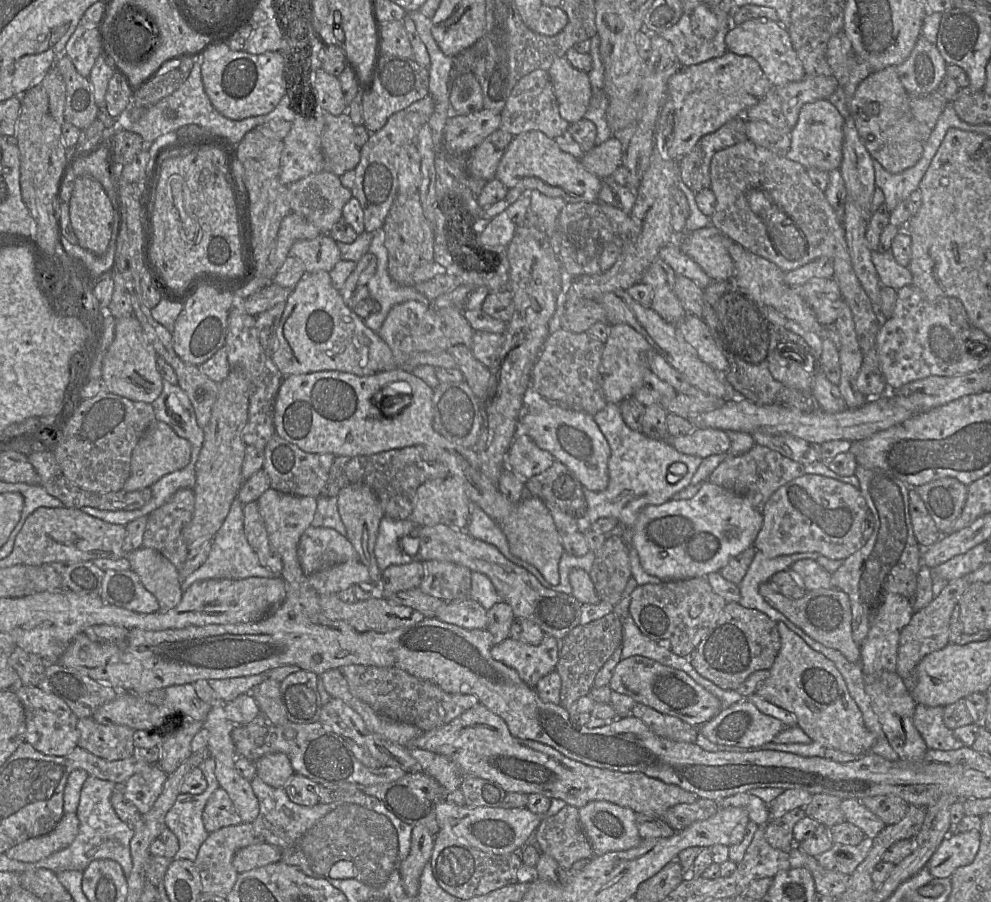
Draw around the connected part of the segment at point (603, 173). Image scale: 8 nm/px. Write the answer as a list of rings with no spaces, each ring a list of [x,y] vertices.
[[[615,137],[583,153],[580,163],[596,177],[607,179],[622,164],[622,146]]]

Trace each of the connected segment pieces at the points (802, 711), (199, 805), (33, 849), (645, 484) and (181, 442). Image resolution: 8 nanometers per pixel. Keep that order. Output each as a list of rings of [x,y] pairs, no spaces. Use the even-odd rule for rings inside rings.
[[[777,622],[777,630],[780,638],[779,652],[769,669],[769,677],[758,684],[755,694],[792,713],[796,725],[813,742],[857,756],[869,753],[875,735],[865,727],[862,713],[834,663],[811,649],[783,622]]]
[[[207,756],[200,764],[207,781],[207,789],[199,794],[180,794],[166,815],[165,824],[178,838],[179,850],[174,859],[187,859],[194,863],[199,849],[207,839],[202,814],[207,800],[220,786],[215,776],[215,761]]]
[[[65,813],[56,827],[43,836],[30,838],[5,852],[6,857],[22,862],[37,862],[72,844],[79,831],[76,813]]]
[[[607,403],[593,418],[610,447],[609,482],[607,488],[600,492],[591,491],[583,486],[588,505],[584,524],[593,524],[599,518],[617,519],[625,526],[622,539],[628,549],[632,577],[638,585],[660,583],[662,580],[646,573],[640,564],[639,555],[632,543],[634,525],[644,507],[663,504],[688,487],[702,458],[680,453],[663,439],[651,439],[640,430],[630,429],[621,416],[618,404]],[[677,462],[687,467],[687,472],[683,476],[669,471],[670,466]]]
[[[154,421],[145,430],[131,454],[130,475],[125,481],[122,490],[131,492],[146,487],[151,487],[161,477],[184,468],[190,461],[191,444],[188,440],[179,437],[165,422]]]

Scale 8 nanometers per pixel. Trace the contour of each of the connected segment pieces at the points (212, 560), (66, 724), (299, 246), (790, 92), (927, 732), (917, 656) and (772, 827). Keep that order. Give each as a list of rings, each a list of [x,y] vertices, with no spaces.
[[[235,497],[224,522],[212,538],[211,550],[207,559],[181,582],[181,591],[184,592],[195,581],[207,579],[245,579],[271,576],[273,573],[260,564],[259,558],[247,541],[243,528],[243,504]]]
[[[24,686],[18,690],[17,696],[25,713],[26,743],[45,755],[56,757],[65,756],[78,746],[79,718],[61,698],[45,693],[38,687]]]
[[[321,234],[314,239],[297,240],[292,245],[289,256],[299,258],[307,273],[330,272],[342,260],[337,242],[329,234]]]
[[[805,75],[800,81],[775,88],[788,129],[795,127],[800,110],[805,104],[828,100],[838,87],[838,81],[833,75]]]
[[[916,703],[913,723],[928,749],[936,750],[956,750],[963,746],[958,740],[953,730],[947,728],[943,722],[944,707],[926,706]]]
[[[965,577],[948,582],[926,607],[914,612],[908,624],[901,630],[898,644],[896,671],[907,684],[909,691],[914,685],[914,673],[919,662],[929,653],[940,650],[949,642],[949,626],[951,613],[958,604],[964,591],[969,586]]]
[[[796,808],[778,819],[769,820],[764,826],[767,842],[775,849],[788,852],[795,845],[793,828],[805,816],[803,808]]]

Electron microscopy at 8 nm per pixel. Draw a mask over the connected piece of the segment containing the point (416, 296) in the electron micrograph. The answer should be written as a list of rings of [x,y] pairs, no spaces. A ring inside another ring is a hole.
[[[381,229],[370,233],[376,233],[371,241],[368,252],[374,254],[377,258],[377,271],[367,286],[361,287],[353,295],[349,302],[347,302],[347,306],[353,309],[360,301],[372,298],[379,305],[379,309],[383,311],[383,314],[388,314],[394,305],[410,300],[429,304],[430,301],[413,286],[400,285],[390,277],[384,231]]]

